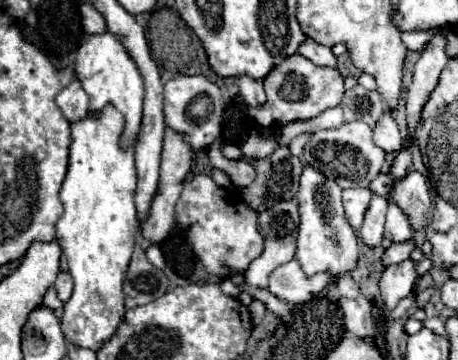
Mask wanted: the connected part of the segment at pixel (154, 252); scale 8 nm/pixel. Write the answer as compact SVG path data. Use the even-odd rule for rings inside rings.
M150 246L148 250L146 250L146 256L148 256L148 260L158 268L158 270L164 270L166 268L166 262L164 262L164 256L162 256L162 250L158 248L158 246Z

